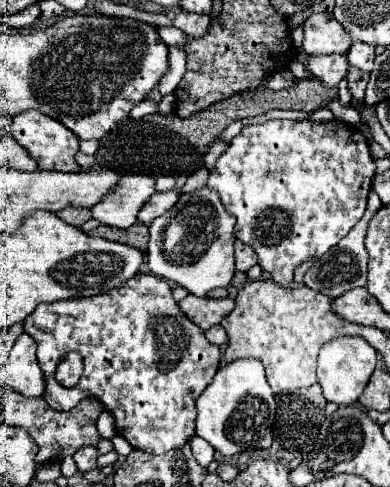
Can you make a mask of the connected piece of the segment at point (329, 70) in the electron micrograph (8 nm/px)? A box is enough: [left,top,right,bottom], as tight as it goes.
[304,55,348,89]

